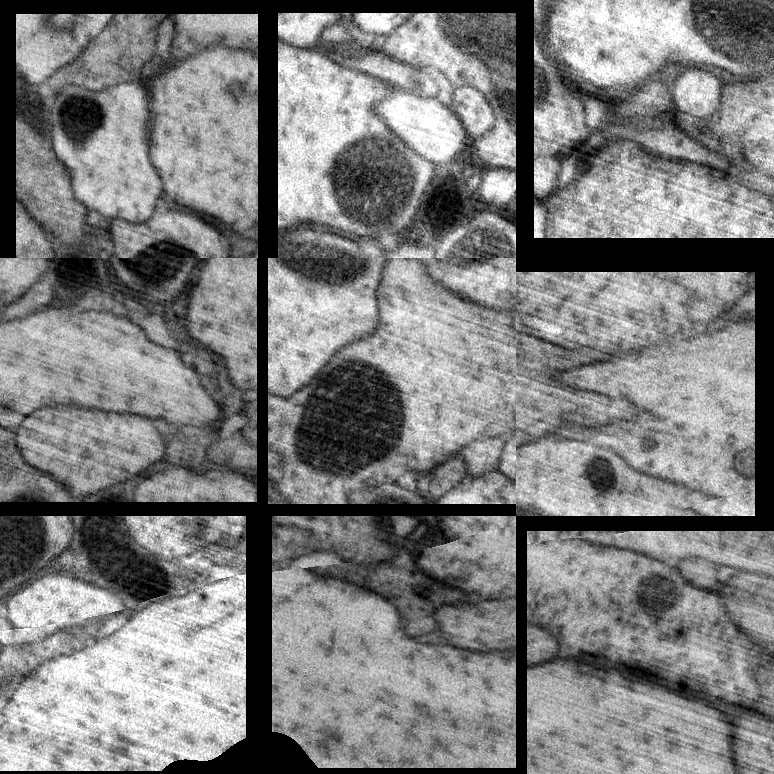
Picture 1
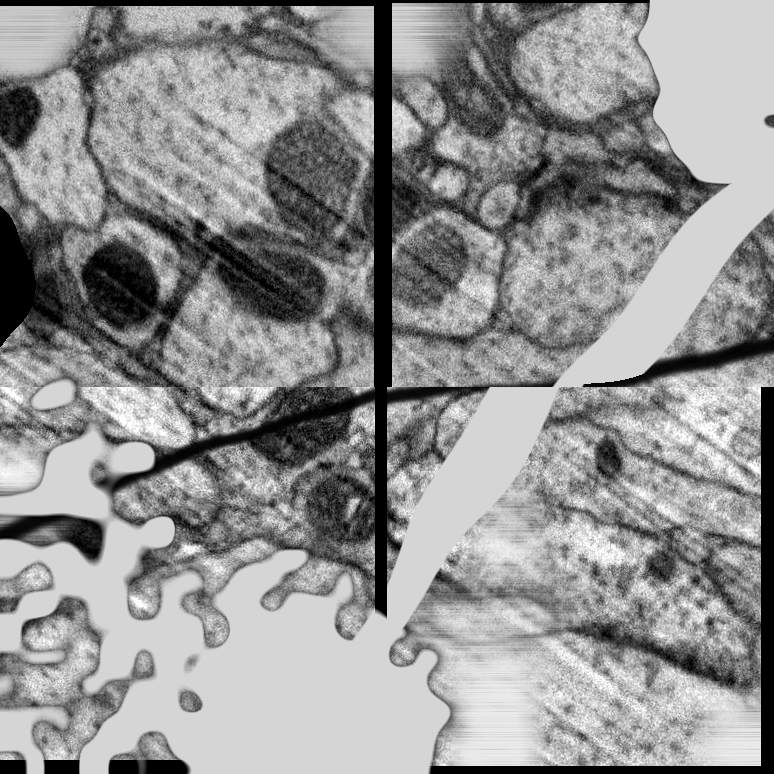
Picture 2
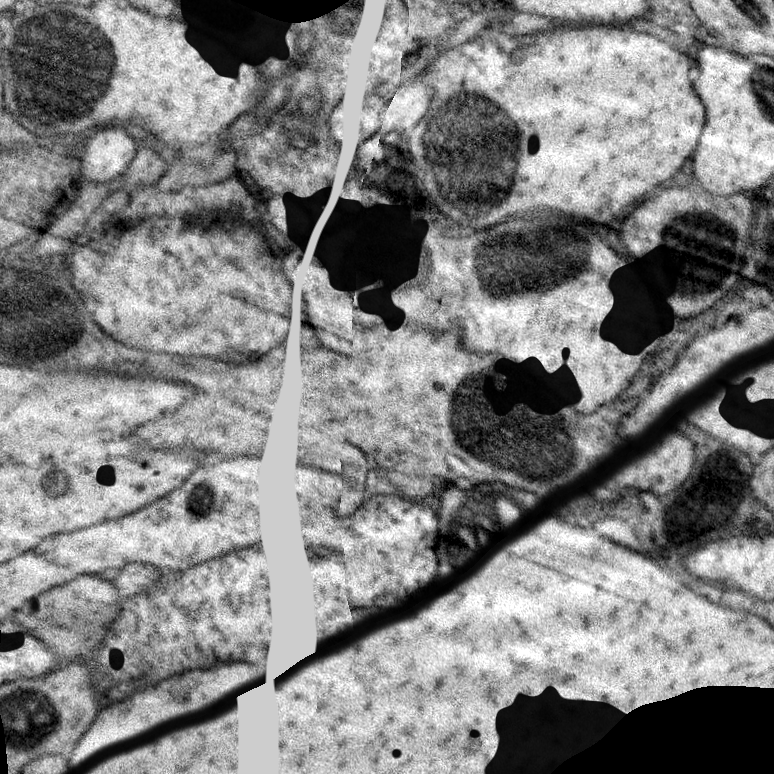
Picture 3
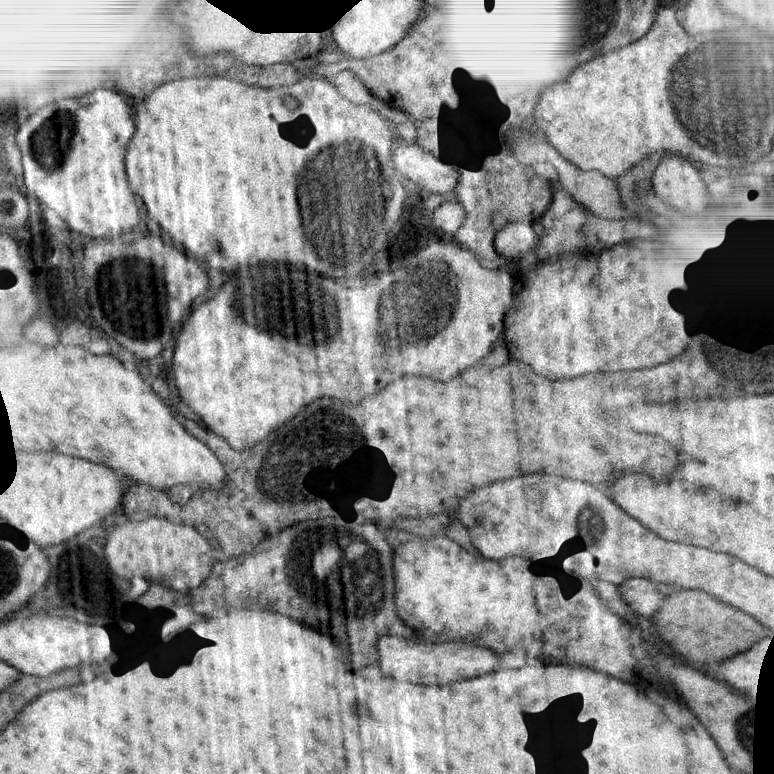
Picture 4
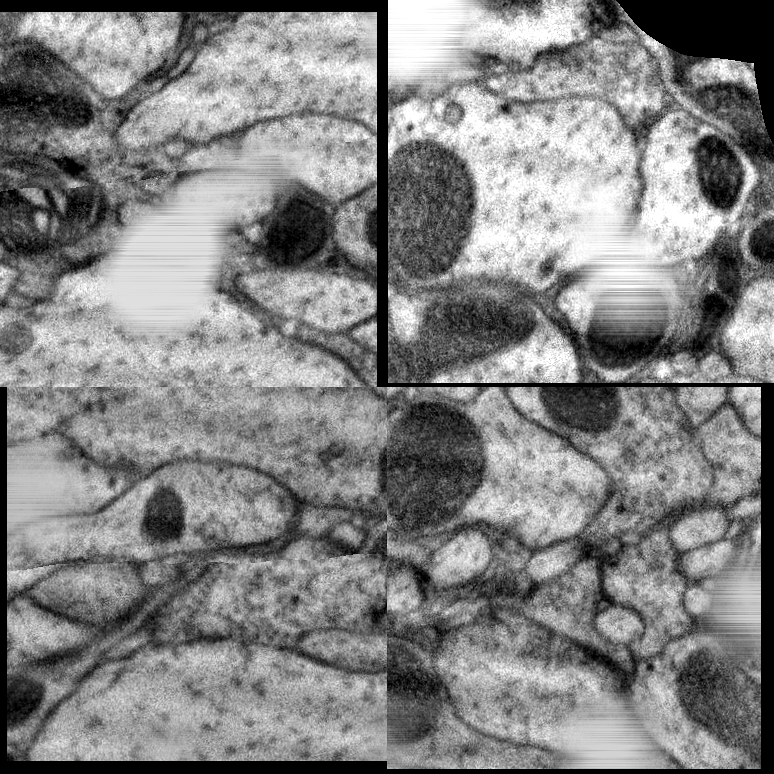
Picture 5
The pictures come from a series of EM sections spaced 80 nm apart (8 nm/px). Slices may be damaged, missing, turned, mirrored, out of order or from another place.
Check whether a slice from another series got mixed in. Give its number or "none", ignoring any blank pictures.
none

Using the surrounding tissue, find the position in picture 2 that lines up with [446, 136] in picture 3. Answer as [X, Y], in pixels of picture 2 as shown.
[338, 161]

